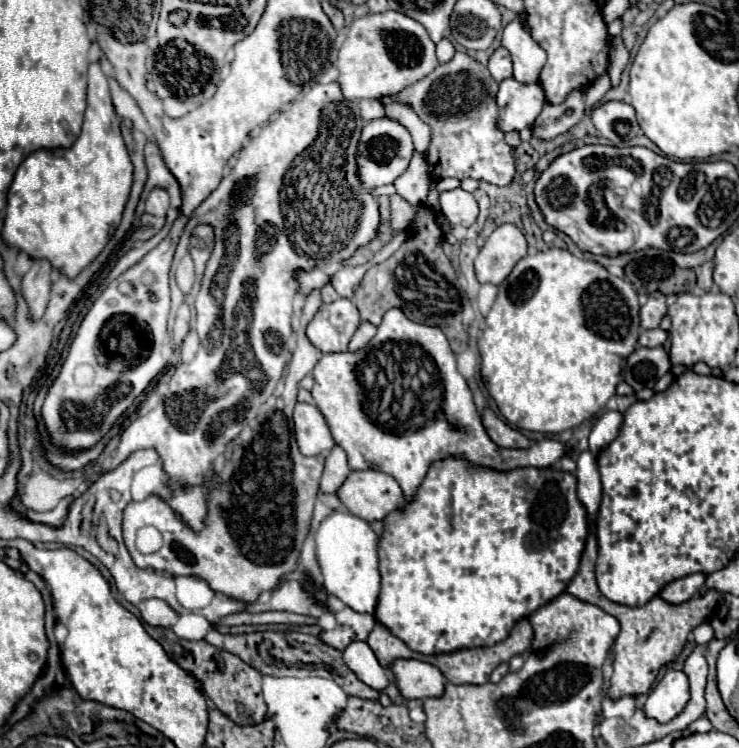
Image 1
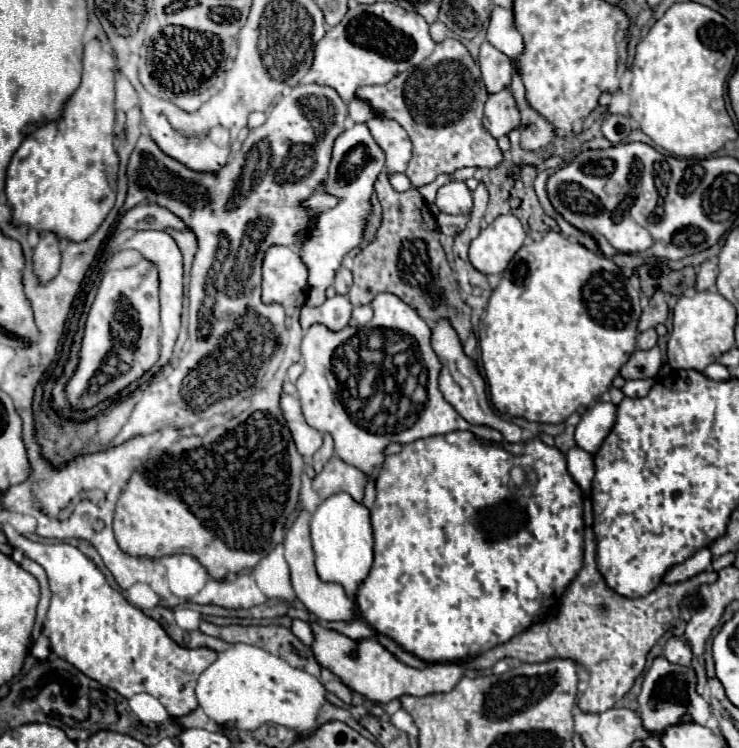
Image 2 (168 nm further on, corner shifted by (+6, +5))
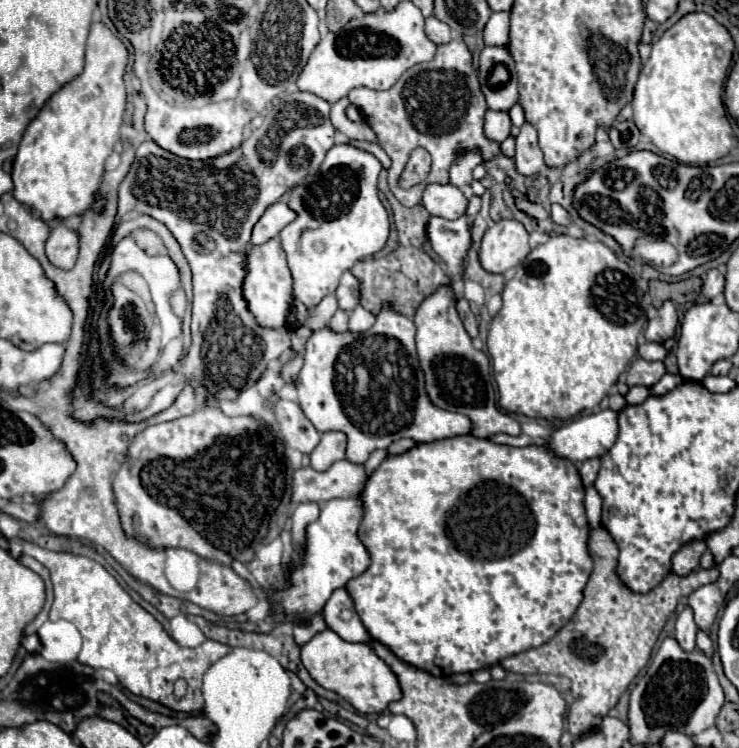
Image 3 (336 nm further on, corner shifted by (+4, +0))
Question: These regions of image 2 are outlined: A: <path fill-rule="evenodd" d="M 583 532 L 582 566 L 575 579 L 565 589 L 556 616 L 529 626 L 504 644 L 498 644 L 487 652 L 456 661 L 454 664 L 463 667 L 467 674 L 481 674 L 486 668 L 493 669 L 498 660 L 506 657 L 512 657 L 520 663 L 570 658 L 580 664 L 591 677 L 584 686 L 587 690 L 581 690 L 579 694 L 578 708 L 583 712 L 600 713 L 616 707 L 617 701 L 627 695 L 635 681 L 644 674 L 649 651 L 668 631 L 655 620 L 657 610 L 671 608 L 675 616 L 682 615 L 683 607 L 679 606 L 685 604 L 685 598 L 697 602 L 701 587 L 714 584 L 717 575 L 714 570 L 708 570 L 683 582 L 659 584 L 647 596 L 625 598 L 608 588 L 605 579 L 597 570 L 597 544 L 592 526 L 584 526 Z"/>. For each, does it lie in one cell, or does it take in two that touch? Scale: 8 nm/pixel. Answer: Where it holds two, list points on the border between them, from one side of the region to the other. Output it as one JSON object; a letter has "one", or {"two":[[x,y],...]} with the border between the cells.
{"A":"one"}

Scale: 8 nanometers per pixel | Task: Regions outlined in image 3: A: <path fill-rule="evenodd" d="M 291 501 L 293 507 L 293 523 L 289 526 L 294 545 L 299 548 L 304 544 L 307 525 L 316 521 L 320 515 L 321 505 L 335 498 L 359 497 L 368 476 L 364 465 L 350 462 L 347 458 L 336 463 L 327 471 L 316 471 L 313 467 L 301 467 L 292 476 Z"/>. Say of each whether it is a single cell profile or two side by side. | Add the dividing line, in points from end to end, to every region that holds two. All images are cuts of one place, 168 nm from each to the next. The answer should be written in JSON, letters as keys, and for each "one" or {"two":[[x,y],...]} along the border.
{"A":{"two":[[293,505],[305,501],[314,501],[320,505]]}}

